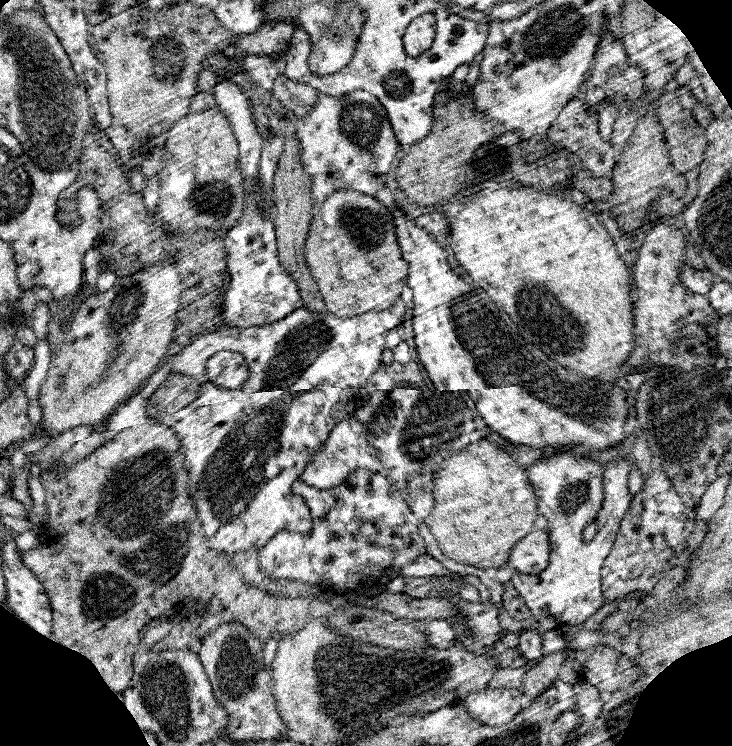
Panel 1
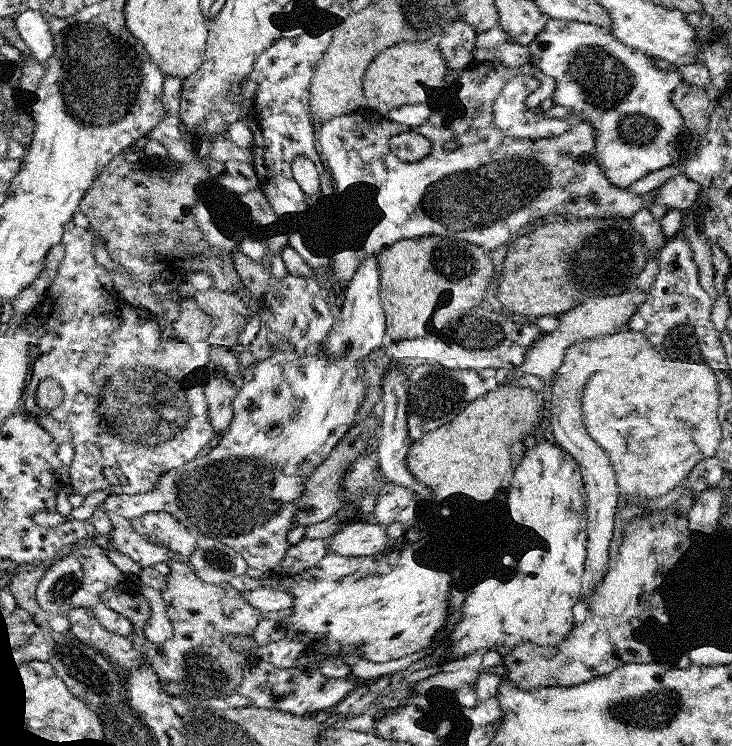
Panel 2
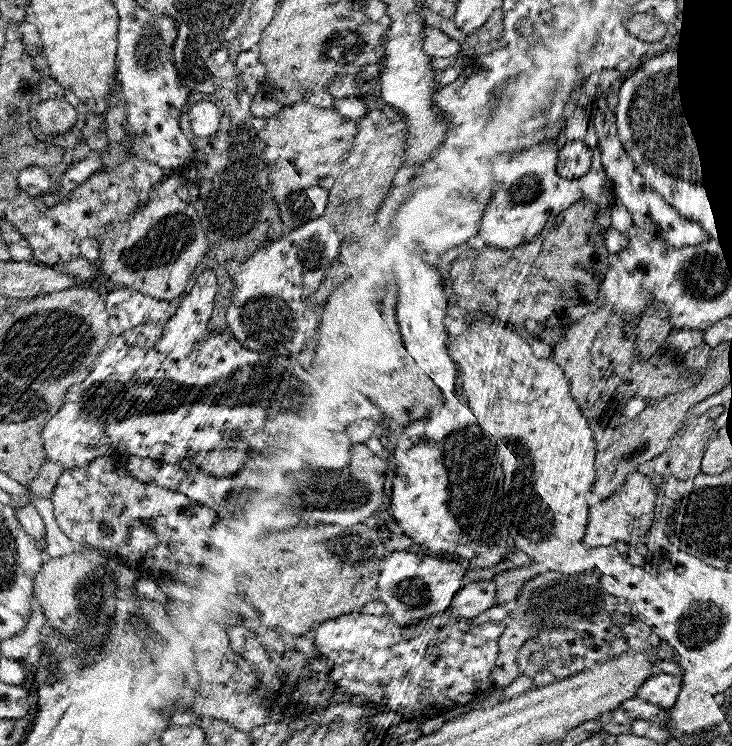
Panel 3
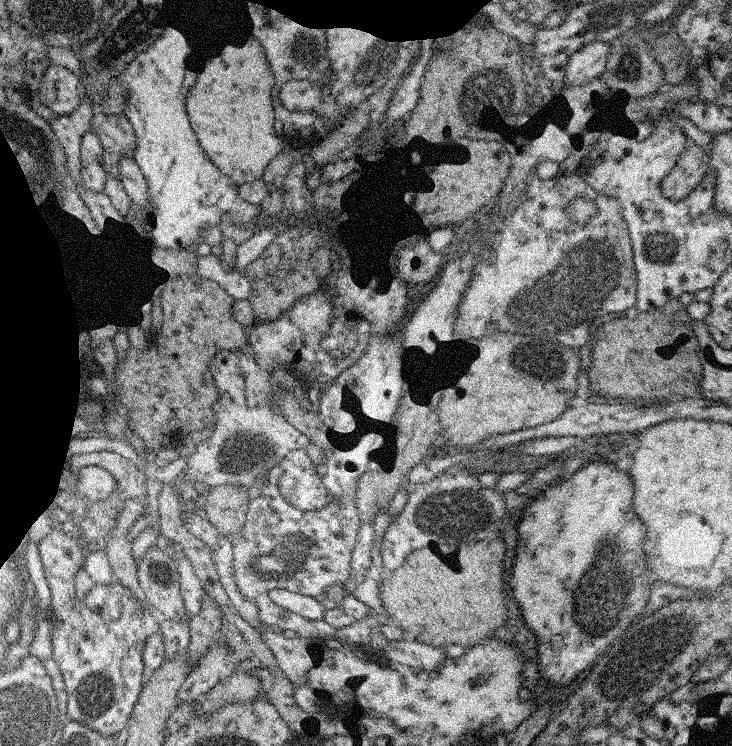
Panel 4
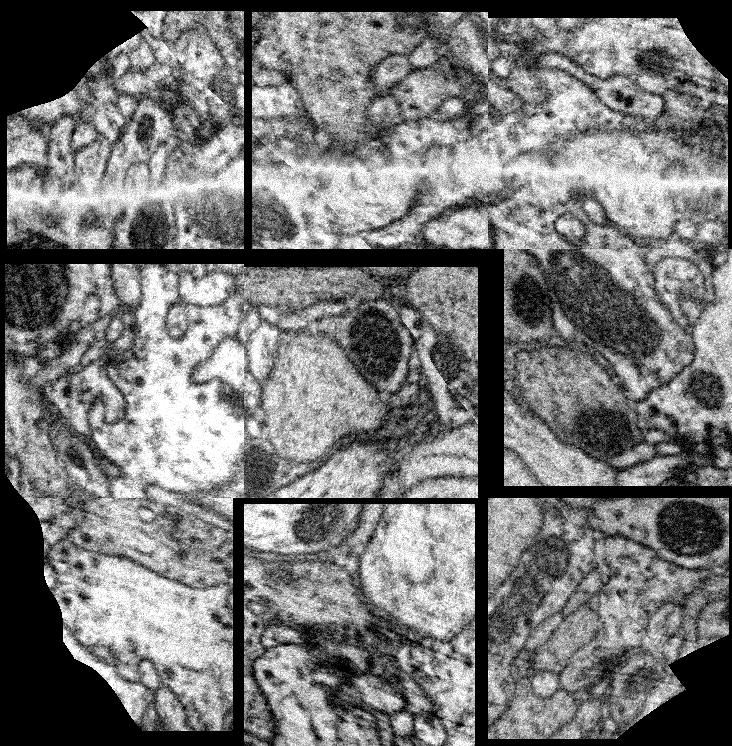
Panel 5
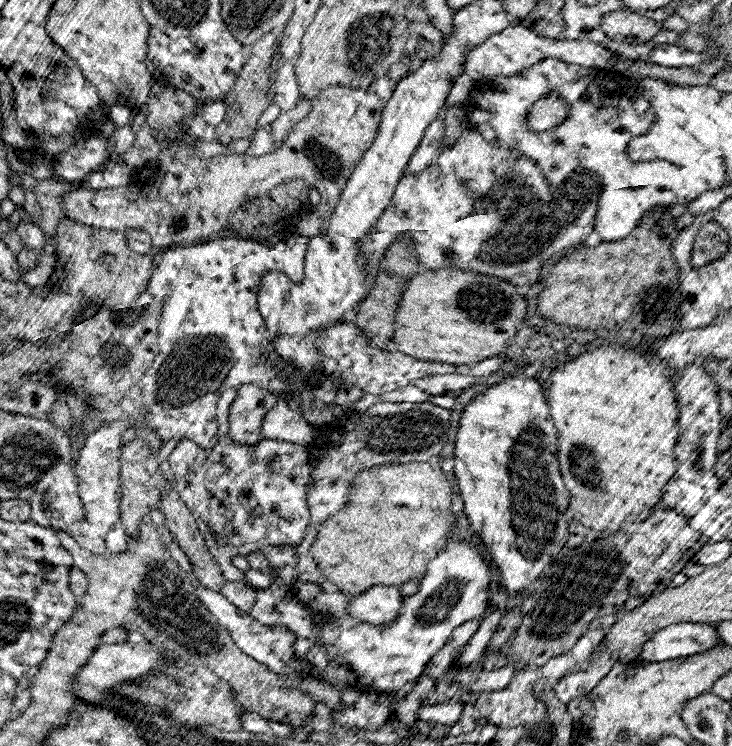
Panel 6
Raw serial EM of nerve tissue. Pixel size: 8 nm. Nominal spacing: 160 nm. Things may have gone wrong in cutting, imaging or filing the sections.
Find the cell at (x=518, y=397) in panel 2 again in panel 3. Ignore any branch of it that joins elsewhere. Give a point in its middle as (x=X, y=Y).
(x=319, y=573)

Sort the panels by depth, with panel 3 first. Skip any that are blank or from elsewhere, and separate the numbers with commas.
3, 1, 6, 4, 5, 2

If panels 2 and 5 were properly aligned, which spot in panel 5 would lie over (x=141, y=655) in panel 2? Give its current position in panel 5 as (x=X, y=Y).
(x=12, y=221)

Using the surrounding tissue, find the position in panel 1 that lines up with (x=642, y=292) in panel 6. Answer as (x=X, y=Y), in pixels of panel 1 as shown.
(x=470, y=166)

